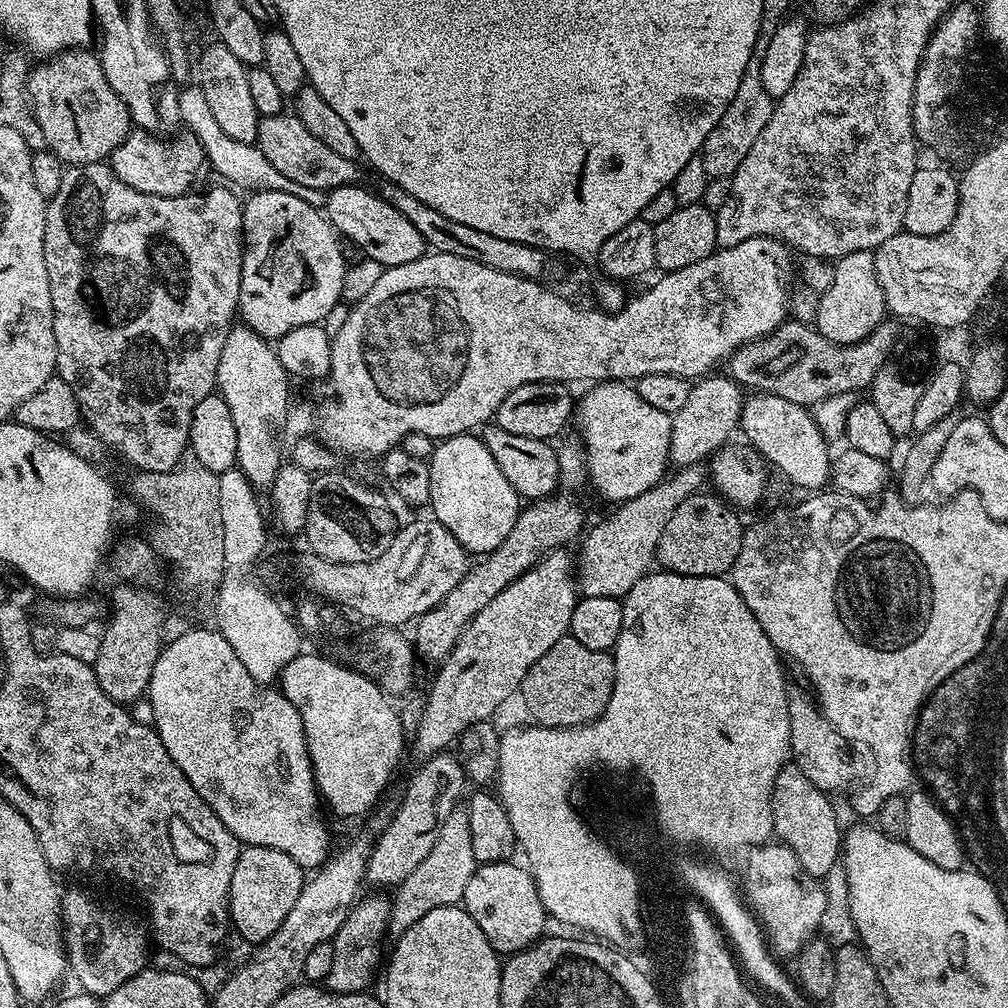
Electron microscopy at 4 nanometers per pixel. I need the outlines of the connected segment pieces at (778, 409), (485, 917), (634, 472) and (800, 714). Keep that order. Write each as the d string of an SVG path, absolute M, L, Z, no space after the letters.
M757 391L745 399L738 428L741 433L744 431L743 439L755 448L775 471L777 468L786 479L793 480L798 487L820 490L829 483L833 461L833 457L828 456L830 446L817 426L813 413L805 405L786 402L786 398Z
M507 860L477 867L466 885L462 907L468 911L470 918L474 918L474 922L478 922L478 930L486 934L497 954L521 952L535 944L545 935L545 925L550 920L542 906L542 898L538 898L538 886L531 872L527 867L520 865L519 868L516 862Z
M602 380L591 385L592 388L584 397L579 397L578 403L574 408L574 424L577 424L578 435L584 442L584 454L588 458L588 480L590 484L596 487L596 492L604 500L616 500L612 502L623 502L630 498L638 498L638 494L646 494L646 490L650 490L655 484L659 484L664 479L670 468L668 455L670 454L670 430L672 429L672 416L667 412L656 409L644 401L635 390L631 383L621 382L618 380Z
M792 690L788 694L790 724L790 746L788 751L791 763L796 764L798 770L802 770L802 774L806 774L806 778L810 778L810 782L814 782L814 786L818 786L818 790L829 794L843 793L845 790L851 789L853 787L851 784L856 780L856 764L852 761L851 750L848 749L851 748L849 741L845 740L842 734L838 734L838 730L834 730L834 726L830 726L830 722L824 717L824 713L820 711L815 699L807 691L805 692Z

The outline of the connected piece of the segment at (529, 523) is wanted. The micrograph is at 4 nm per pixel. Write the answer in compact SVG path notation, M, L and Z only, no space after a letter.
M553 494L543 496L540 500L533 500L525 503L520 509L518 518L514 522L514 527L510 529L510 534L506 534L502 546L498 546L493 552L487 553L483 558L471 565L468 573L426 614L422 614L420 619L415 621L416 640L414 636L414 652L417 657L424 660L436 660L442 662L454 650L458 638L468 629L468 624L479 614L491 600L514 578L526 574L547 552L553 552L556 548L564 548L572 539L585 531L584 512L580 509L580 504L572 496L560 496Z

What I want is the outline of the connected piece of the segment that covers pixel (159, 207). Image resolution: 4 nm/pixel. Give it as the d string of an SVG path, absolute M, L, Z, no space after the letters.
M101 162L101 163L98 163L98 164L78 164L78 165L75 165L75 166L72 166L72 167L69 167L69 168L68 168L68 169L67 169L67 171L65 171L65 173L64 173L64 177L63 177L63 178L62 178L62 186L58 186L58 194L54 194L54 195L53 195L53 196L52 196L52 197L51 197L51 198L50 198L50 199L49 199L49 200L48 200L48 213L47 213L47 214L46 214L46 238L45 238L45 239L44 239L44 257L45 257L45 258L46 258L46 274L47 274L47 275L48 275L48 277L49 277L49 278L50 278L50 298L51 298L51 299L52 299L52 313L53 313L53 314L54 314L54 342L55 342L55 343L56 343L56 376L57 376L57 377L59 377L59 379L61 379L61 380L64 380L64 381L65 381L65 382L66 382L66 386L70 386L70 390L74 390L74 398L75 398L75 399L76 399L76 401L78 401L78 403L79 403L79 404L80 404L80 414L81 414L81 417L82 417L82 420L83 420L83 423L84 423L84 424L85 424L85 425L87 425L87 427L89 427L89 428L91 428L91 430L92 430L92 432L93 432L93 433L94 433L94 434L95 434L95 435L96 435L96 437L98 437L98 439L100 439L100 441L102 441L102 442L103 442L103 443L104 443L104 446L105 446L105 449L108 449L108 450L111 450L111 451L112 451L112 448L113 448L113 450L114 450L114 451L116 451L116 452L117 452L117 454L118 454L118 455L120 455L120 456L121 456L121 458L122 458L122 459L124 459L124 460L125 460L125 462L126 462L126 463L128 463L128 464L129 464L129 466L130 466L130 467L132 467L132 468L136 468L136 469L132 469L132 470L139 470L139 471L140 471L140 472L165 472L165 471L166 471L166 470L170 470L170 469L171 469L171 468L175 468L175 467L177 467L177 465L179 465L179 464L180 464L180 463L181 463L181 461L183 461L183 460L184 460L184 459L185 459L185 456L186 456L186 453L187 453L187 452L188 452L188 451L189 451L189 446L188 446L188 439L189 439L189 438L190 438L190 422L191 422L191 421L192 421L192 415L193 415L193 414L194 414L194 406L198 406L198 402L202 402L202 398L206 398L206 397L207 397L207 396L210 396L210 395L213 395L213 392L214 392L214 389L215 389L215 388L216 388L216 375L217 375L217 374L218 374L218 358L222 358L222 346L223 346L223 345L224 345L224 343L225 343L225 342L226 342L226 338L227 338L227 337L228 337L228 329L229 329L229 328L231 328L231 327L233 327L233 324L234 324L234 320L232 320L232 315L233 315L233 318L234 318L234 317L235 317L235 316L236 316L236 315L237 315L237 312L238 312L238 309L237 309L237 304L238 304L238 302L239 302L239 284L240 284L240 275L241 275L241 274L242 274L242 268L243 268L243 254L244 254L244 245L243 245L243 243L242 243L242 235L241 235L241 232L242 232L242 230L243 230L243 207L242 207L242 200L241 200L241 198L240 198L240 199L239 199L239 198L238 198L238 197L236 197L236 196L235 196L235 194L236 194L236 195L237 195L237 193L236 193L236 192L235 192L235 191L233 191L233 189L232 189L232 188L231 188L231 187L228 187L228 186L222 186L222 187L224 187L224 188L212 188L212 189L210 189L210 190L209 190L209 192L208 192L208 193L206 193L206 194L205 194L205 196L196 196L196 195L197 195L197 194L185 194L185 195L182 195L182 196L155 196L155 195L154 195L154 194L142 194L142 193L141 193L141 192L139 192L139 191L138 191L138 190L134 190L134 189L133 189L133 188L131 188L131 187L130 187L130 186L126 186L126 182L122 182L122 178L118 178L118 177L117 177L117 176L116 176L116 175L115 175L115 174L114 174L114 170L113 170L113 169L112 169L112 168L111 168L111 166L109 166L109 165L108 165L108 164L107 164L107 163L104 163L104 162Z

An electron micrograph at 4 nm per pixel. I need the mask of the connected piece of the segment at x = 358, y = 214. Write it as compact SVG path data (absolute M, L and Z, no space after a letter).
M359 183L347 184L327 193L326 217L335 231L345 241L353 240L367 259L383 264L385 268L406 266L406 262L414 262L419 256L425 255L426 245L422 234L414 230L414 222L394 210L394 206L387 204L383 196L360 187Z

